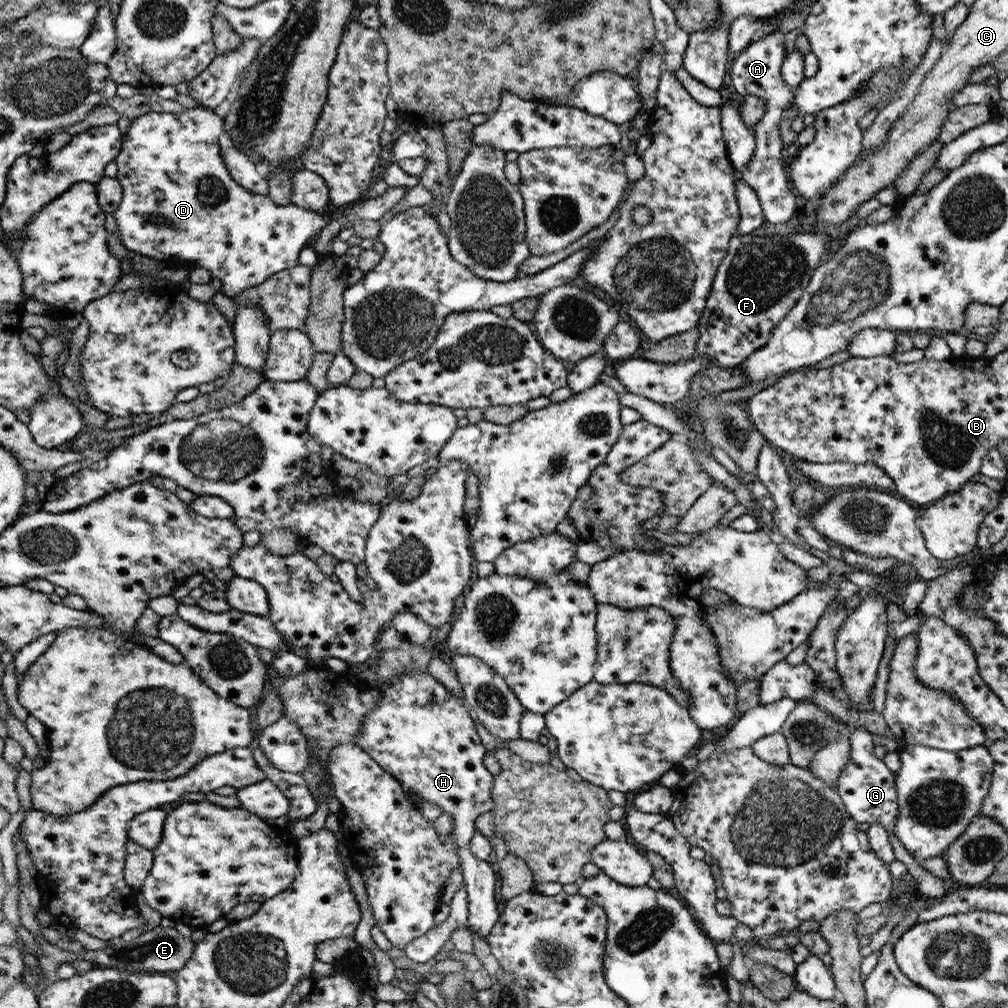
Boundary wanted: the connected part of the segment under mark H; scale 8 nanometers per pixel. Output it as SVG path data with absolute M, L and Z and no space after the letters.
M396 672L393 675L393 678L389 680L389 682L385 682L385 684L380 685L378 688L379 692L379 700L378 703L364 716L364 719L361 721L361 726L357 731L358 738L356 738L356 745L358 745L364 752L367 752L377 763L380 768L384 768L386 772L389 772L395 780L398 780L401 785L407 785L410 789L413 790L413 794L420 797L425 802L430 804L438 804L440 808L442 808L442 813L448 812L448 814L452 814L452 818L454 818L454 828L451 830L452 834L454 834L454 838L456 838L456 846L458 846L458 858L460 858L460 869L463 874L463 881L466 886L467 901L468 901L468 920L466 920L466 927L471 933L478 935L478 937L484 937L487 941L487 935L490 933L496 921L498 921L498 917L501 915L498 912L498 904L496 903L496 874L491 865L491 861L478 859L478 857L474 856L474 853L470 851L470 840L472 840L472 836L476 834L476 818L479 818L484 812L491 812L492 808L494 808L494 802L492 801L492 788L494 783L494 775L492 775L487 769L486 766L482 763L482 759L487 754L486 748L480 741L480 736L476 730L476 724L474 724L474 715L468 708L466 702L458 698L458 696L454 696L444 684L440 684L438 680L435 680L430 674L427 672Z

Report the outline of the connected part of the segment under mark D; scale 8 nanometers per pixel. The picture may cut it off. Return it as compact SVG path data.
M204 107L187 108L182 113L151 110L144 116L132 119L122 140L121 151L114 160L118 166L115 178L124 188L124 199L113 214L120 230L122 245L128 251L168 262L178 268L205 268L212 274L212 279L220 280L221 292L228 297L238 296L246 288L262 284L276 272L296 266L303 248L343 212L346 212L347 219L379 220L404 200L410 190L402 186L388 187L382 197L362 199L326 220L299 205L278 205L269 196L254 195L233 180L218 144L224 122L219 115Z

